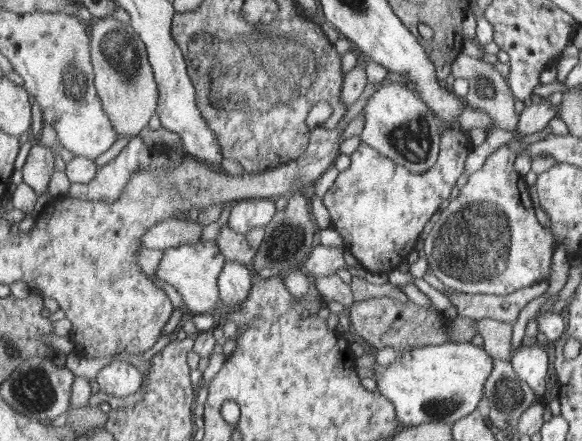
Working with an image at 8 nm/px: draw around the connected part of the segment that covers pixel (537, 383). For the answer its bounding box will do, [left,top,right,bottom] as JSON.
[511,345,550,397]

